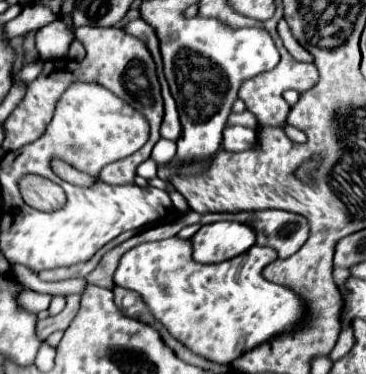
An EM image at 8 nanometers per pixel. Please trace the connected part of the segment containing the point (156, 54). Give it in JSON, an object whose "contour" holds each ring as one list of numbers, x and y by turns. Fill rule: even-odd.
{"contour":[[131,20,127,26,125,26,125,32,129,32,131,36,137,36,139,40,143,40,153,56,153,60,157,64,161,64,161,52,159,52,159,40,157,40,157,34,153,30,151,24,147,24,145,20]]}

